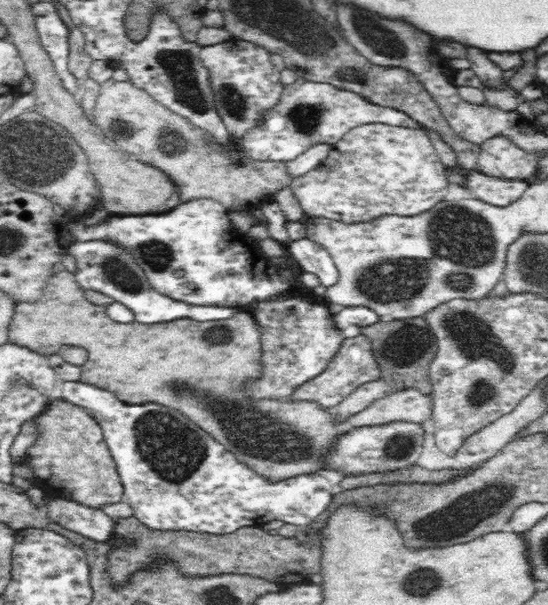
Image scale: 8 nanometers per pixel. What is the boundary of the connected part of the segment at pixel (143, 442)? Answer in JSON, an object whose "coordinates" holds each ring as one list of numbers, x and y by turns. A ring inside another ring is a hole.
{"coordinates":[[62,382,62,398,86,410,102,426,126,502,132,506,134,518,154,532,200,532,228,536,242,528,262,528,264,524,276,520,288,526,310,526,314,520,318,520,318,516,322,516,322,512,326,512,336,494,334,480,324,474,294,476,276,484,266,482,260,474,254,474,250,466,238,462,238,458,230,454,226,446,214,440,194,420,164,404,126,404,118,400,114,392,84,382]]}

